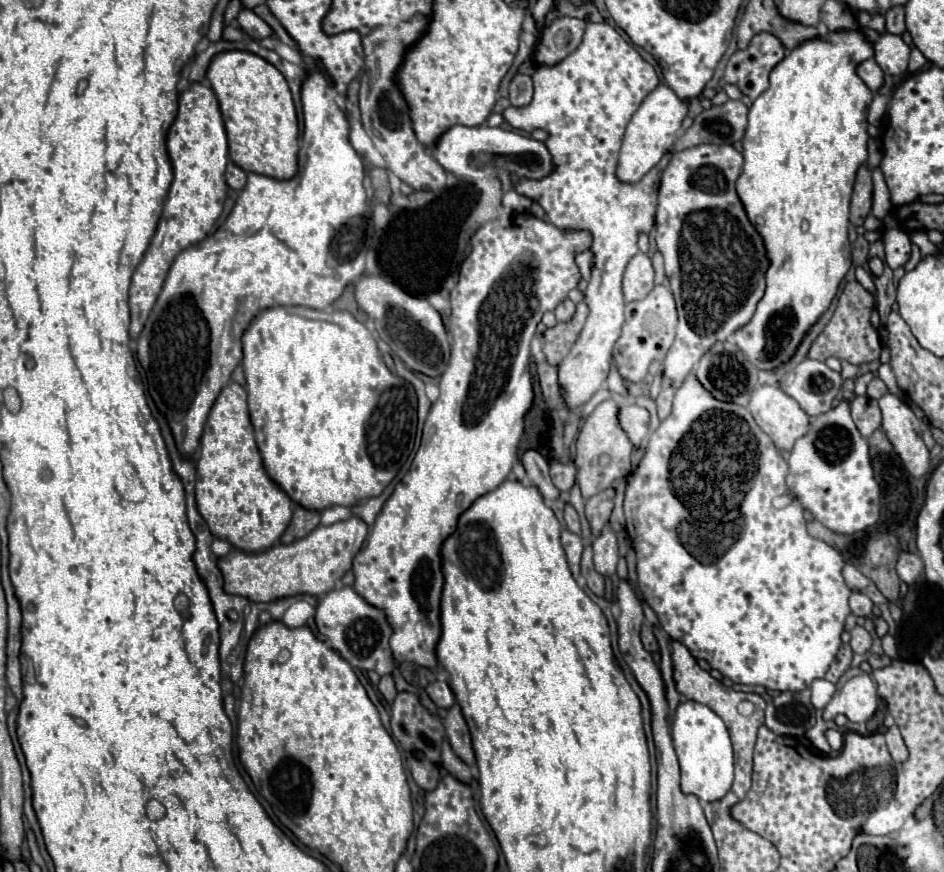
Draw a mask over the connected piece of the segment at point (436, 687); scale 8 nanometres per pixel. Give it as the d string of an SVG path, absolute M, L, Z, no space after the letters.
M436 680L432 684L426 686L426 694L430 696L430 700L438 706L438 708L450 708L456 700L454 700L454 694L448 686L446 680Z

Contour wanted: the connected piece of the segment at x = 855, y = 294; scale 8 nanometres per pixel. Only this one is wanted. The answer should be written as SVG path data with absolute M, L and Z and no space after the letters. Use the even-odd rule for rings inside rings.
M856 280L848 282L844 286L840 298L838 298L838 306L836 306L830 322L826 324L826 328L822 330L822 334L810 346L808 358L824 362L826 358L834 356L834 358L846 360L850 364L858 364L858 366L876 360L880 356L882 346L880 346L880 334L878 334L878 330L870 322L870 314L872 314L874 304L876 304L876 298L874 298L872 292L868 292Z

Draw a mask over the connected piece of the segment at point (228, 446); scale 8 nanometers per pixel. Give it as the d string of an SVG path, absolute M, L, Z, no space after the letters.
M230 382L228 386L222 388L218 394L202 438L200 438L200 456L196 460L196 504L200 514L210 526L210 532L232 546L244 550L244 552L264 552L264 548L270 548L282 532L286 530L290 518L292 518L292 500L290 496L274 482L264 470L264 462L260 456L260 450L254 440L254 430L252 422L248 416L248 406L246 406L246 388L240 386L238 382Z

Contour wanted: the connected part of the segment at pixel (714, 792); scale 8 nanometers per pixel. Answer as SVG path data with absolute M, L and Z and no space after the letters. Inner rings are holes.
M686 700L678 704L672 720L674 748L682 770L682 792L696 794L704 802L720 800L732 786L734 778L734 754L728 730L720 716L716 716L708 706Z

